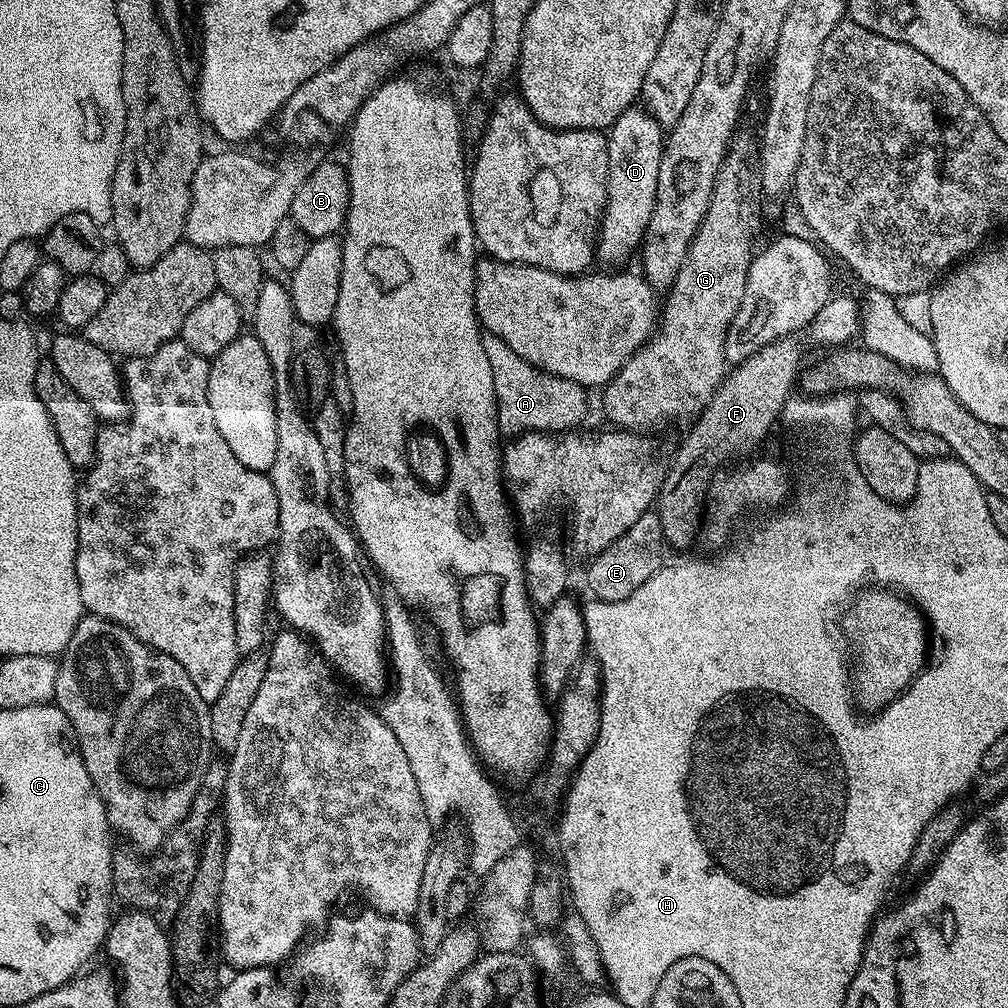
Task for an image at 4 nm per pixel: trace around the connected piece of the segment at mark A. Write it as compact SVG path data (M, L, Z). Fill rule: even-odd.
M483 331L481 336L494 379L496 417L503 437L515 438L527 432L556 434L580 425L588 408L588 394L580 384L541 372L514 353L496 334Z

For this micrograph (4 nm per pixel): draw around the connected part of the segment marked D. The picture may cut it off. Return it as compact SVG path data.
M633 106L627 108L625 112L620 115L618 119L612 124L611 128L607 129L606 132L608 140L608 150L609 150L609 174L608 174L608 198L607 203L602 209L602 219L604 221L600 224L600 245L597 243L594 248L595 255L600 256L608 264L620 264L632 251L639 249L641 247L644 233L648 230L648 223L650 218L654 214L654 206L656 205L656 191L658 190L658 170L662 166L662 154L664 153L664 142L666 139L665 129L660 127L658 121L648 113L647 108L643 106Z

